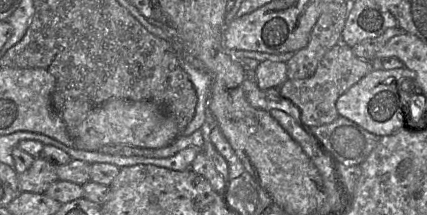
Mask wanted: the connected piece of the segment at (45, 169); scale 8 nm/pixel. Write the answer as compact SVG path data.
M44 157L34 158L32 165L18 174L18 190L44 193L56 180L58 180L56 165Z

